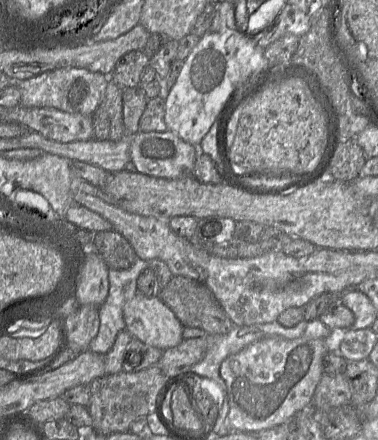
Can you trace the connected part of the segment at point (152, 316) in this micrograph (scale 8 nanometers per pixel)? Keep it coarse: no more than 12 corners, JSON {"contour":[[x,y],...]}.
{"contour":[[137,293],[123,319],[133,338],[162,351],[185,327],[159,297]]}

